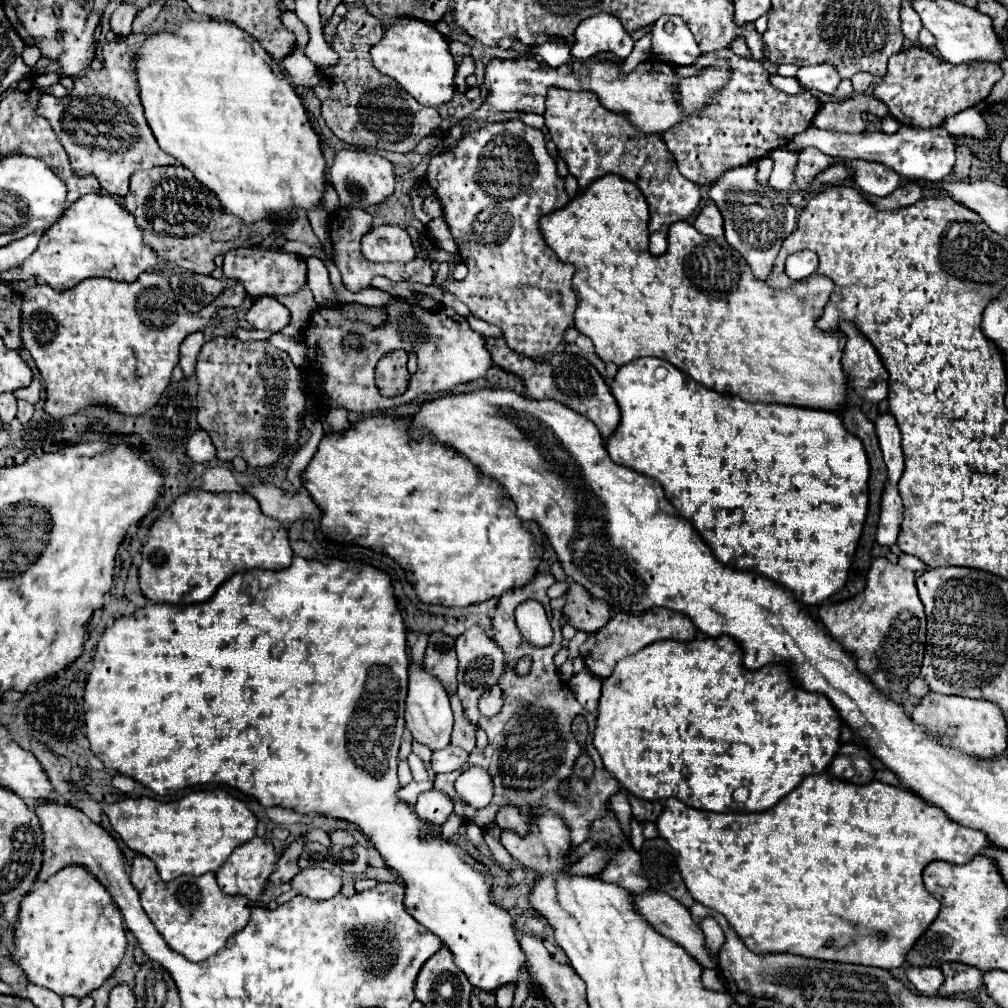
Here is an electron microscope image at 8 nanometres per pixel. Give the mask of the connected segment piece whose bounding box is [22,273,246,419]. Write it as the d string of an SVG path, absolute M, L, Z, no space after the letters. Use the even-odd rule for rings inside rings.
M142 273L134 283L126 283L126 281L112 281L112 279L86 279L82 281L80 285L68 289L68 291L54 291L50 285L34 285L34 287L28 287L24 293L22 293L22 343L24 343L24 349L30 351L38 371L40 371L40 377L44 379L46 383L46 405L44 405L44 411L54 417L54 419L64 419L76 411L80 411L82 407L90 405L90 403L106 403L106 405L112 405L116 407L118 411L122 413L144 413L148 411L150 407L154 407L160 399L160 395L164 393L164 389L168 387L170 383L170 377L172 377L172 369L178 365L178 347L180 343L194 331L200 331L204 329L210 321L212 321L212 315L218 313L222 309L220 301L228 301L228 309L230 307L240 307L242 301L244 301L246 293L244 293L244 287L242 285L234 285L230 289L224 289L222 295L218 295L206 309L198 311L198 313L190 313L184 309L184 305L180 303L180 299L176 297L176 293L170 289L170 283L166 277L158 275L158 273Z

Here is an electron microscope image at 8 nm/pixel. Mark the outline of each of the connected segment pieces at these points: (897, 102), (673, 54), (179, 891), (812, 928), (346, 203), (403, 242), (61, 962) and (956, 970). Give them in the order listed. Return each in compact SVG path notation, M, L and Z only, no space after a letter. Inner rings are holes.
M908 47L890 57L888 73L874 85L874 97L886 103L890 115L902 125L940 127L944 119L984 101L990 95L992 87L1002 79L1002 75L1004 73L1000 65L952 65L948 61L940 61L940 57L928 49Z
M664 15L652 27L652 53L670 65L694 65L700 49L678 15Z
M136 855L132 863L130 881L140 889L140 899L146 915L156 925L166 943L186 955L190 961L204 961L226 947L228 939L236 935L250 919L252 903L246 897L228 897L220 891L214 873L204 873L200 877L182 875L178 877L178 887L164 883L156 871L156 865L146 855Z
M820 773L814 777L806 777L788 797L780 799L778 805L762 811L762 813L710 813L700 811L694 807L684 805L682 801L670 797L666 801L664 811L660 813L656 821L658 835L666 839L666 843L676 851L676 863L680 869L680 875L694 897L694 901L702 903L704 907L710 907L718 913L722 913L730 927L740 935L744 945L752 949L758 955L768 953L790 953L800 955L808 959L820 959L820 961L832 961L832 963L856 963L856 965L870 965L880 969L894 969L904 963L904 953L914 945L916 937L928 929L928 925L936 919L936 913L940 909L940 903L922 887L922 869L934 861L950 861L950 863L966 863L978 851L988 843L986 833L968 829L956 821L952 821L940 807L934 807L926 803L922 797L914 795L908 789L892 787L880 781L872 781L872 785L848 785L844 781L836 781L830 773Z
M344 149L334 157L330 167L330 183L336 189L342 207L366 209L370 205L382 203L388 195L394 193L394 165L380 155Z
M396 225L372 227L362 239L362 253L368 261L410 263L416 257L410 235Z
M66 865L44 883L34 887L20 903L20 921L14 931L16 951L12 959L24 969L28 981L48 987L54 993L84 997L98 989L120 965L126 949L124 917L114 903L110 891L82 865Z
M946 963L940 969L944 971L944 977L946 977L944 985L938 991L940 997L952 997L952 995L960 995L960 993L974 993L974 991L984 987L982 971L972 967L972 965Z

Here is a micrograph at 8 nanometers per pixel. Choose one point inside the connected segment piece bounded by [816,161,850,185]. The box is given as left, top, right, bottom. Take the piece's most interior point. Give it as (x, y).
(837, 172)

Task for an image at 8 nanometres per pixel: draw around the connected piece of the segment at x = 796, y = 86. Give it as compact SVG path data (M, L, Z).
M772 75L770 77L772 85L776 85L776 89L788 93L788 95L796 95L800 91L804 91L804 87L800 85L800 81L796 77L782 77L782 75Z

